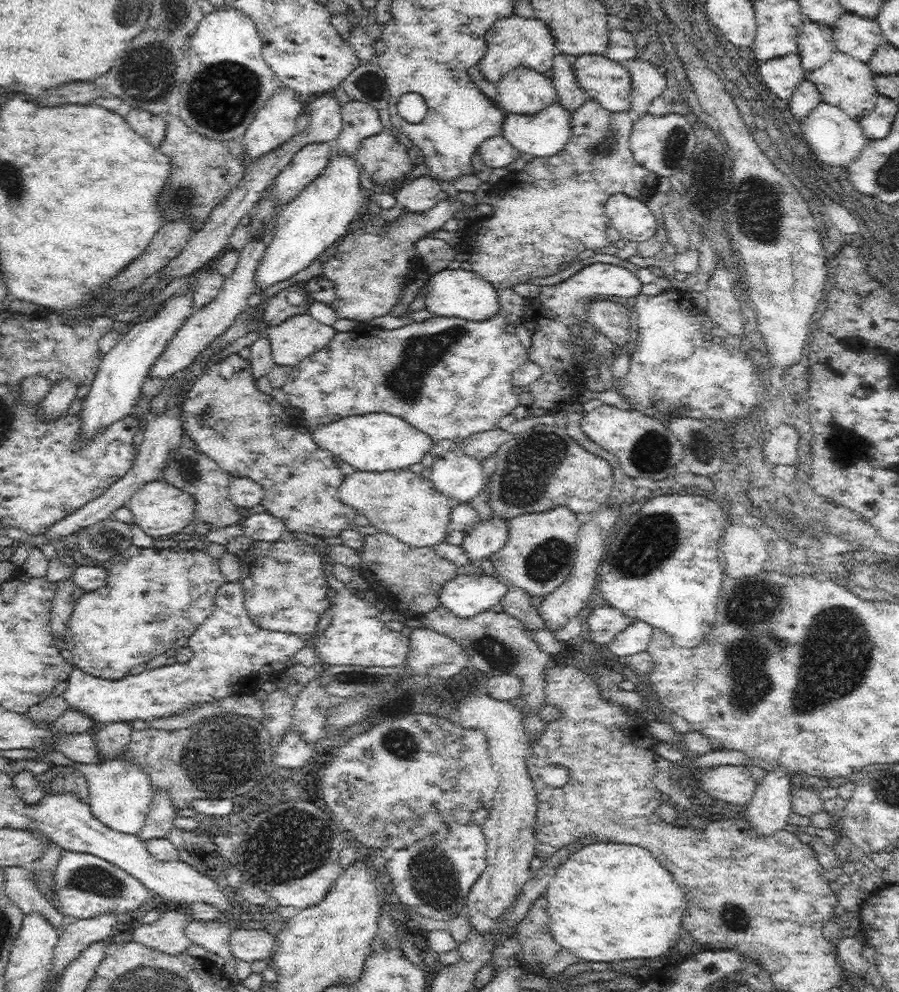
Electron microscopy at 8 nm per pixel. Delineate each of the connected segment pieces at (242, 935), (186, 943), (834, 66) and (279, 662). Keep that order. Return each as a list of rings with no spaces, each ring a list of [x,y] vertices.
[[[238,928],[232,932],[229,941],[232,956],[250,963],[272,957],[277,945],[277,938],[265,929]]]
[[[163,908],[158,920],[135,928],[133,941],[160,949],[166,954],[180,954],[193,944],[185,933],[192,920],[185,908]]]
[[[836,51],[826,64],[809,72],[808,77],[816,84],[815,87],[824,102],[836,106],[853,120],[871,111],[880,95],[875,87],[874,72],[869,65],[840,51]]]
[[[240,581],[228,582],[220,585],[216,591],[214,604],[210,616],[194,632],[193,658],[186,664],[170,664],[155,670],[146,669],[136,676],[126,676],[121,680],[105,680],[88,675],[75,668],[70,674],[68,688],[62,696],[74,710],[92,718],[95,723],[103,725],[110,723],[131,723],[142,720],[146,723],[156,718],[167,718],[182,715],[187,709],[192,709],[198,704],[212,704],[220,698],[240,696],[246,693],[253,695],[260,690],[265,682],[274,682],[283,676],[285,669],[294,662],[295,654],[305,648],[308,643],[300,636],[289,632],[273,631],[262,628],[252,619],[244,608],[244,589]]]

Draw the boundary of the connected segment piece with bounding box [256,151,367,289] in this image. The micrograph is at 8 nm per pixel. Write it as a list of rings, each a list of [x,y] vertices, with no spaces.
[[[339,151],[335,155],[331,155],[324,173],[308,184],[295,200],[288,202],[286,206],[277,208],[274,237],[266,248],[264,256],[260,260],[260,266],[256,270],[258,287],[265,289],[294,276],[300,270],[304,270],[313,260],[318,259],[334,242],[338,242],[342,236],[347,234],[350,224],[360,217],[367,204],[367,198],[362,194],[363,188],[360,185],[361,171],[360,165],[350,155]]]

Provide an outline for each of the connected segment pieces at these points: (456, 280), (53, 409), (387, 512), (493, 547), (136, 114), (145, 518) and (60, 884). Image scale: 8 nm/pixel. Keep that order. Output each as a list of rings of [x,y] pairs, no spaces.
[[[444,269],[430,275],[421,288],[421,296],[426,301],[425,310],[440,317],[457,317],[466,320],[488,320],[499,312],[496,289],[474,271]]]
[[[64,378],[58,380],[56,384],[46,393],[46,396],[39,402],[39,412],[43,420],[56,420],[62,412],[65,412],[75,399],[76,390],[80,387],[71,380]]]
[[[407,468],[384,472],[356,470],[344,477],[339,497],[344,504],[364,514],[376,529],[394,535],[410,546],[440,544],[450,530],[453,502],[434,487],[429,476],[416,474]]]
[[[491,516],[490,520],[480,521],[467,532],[461,543],[470,562],[486,560],[496,554],[507,541],[508,520],[499,516]]]
[[[132,107],[123,116],[136,134],[143,136],[157,149],[162,144],[166,130],[166,115],[157,115],[144,109]]]
[[[150,481],[139,488],[126,504],[132,518],[146,534],[163,537],[179,533],[195,519],[196,503],[192,493],[168,483],[168,481]]]
[[[66,850],[61,852],[53,884],[55,897],[51,900],[51,905],[68,920],[87,919],[110,911],[116,914],[130,912],[155,895],[136,880],[136,877],[130,876],[115,864],[90,853]]]

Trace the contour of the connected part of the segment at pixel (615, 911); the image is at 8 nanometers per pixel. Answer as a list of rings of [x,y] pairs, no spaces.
[[[598,841],[570,853],[556,869],[544,895],[555,941],[572,951],[579,961],[591,961],[596,967],[613,961],[654,959],[667,954],[676,946],[686,909],[686,895],[671,872],[649,850],[633,844]]]

